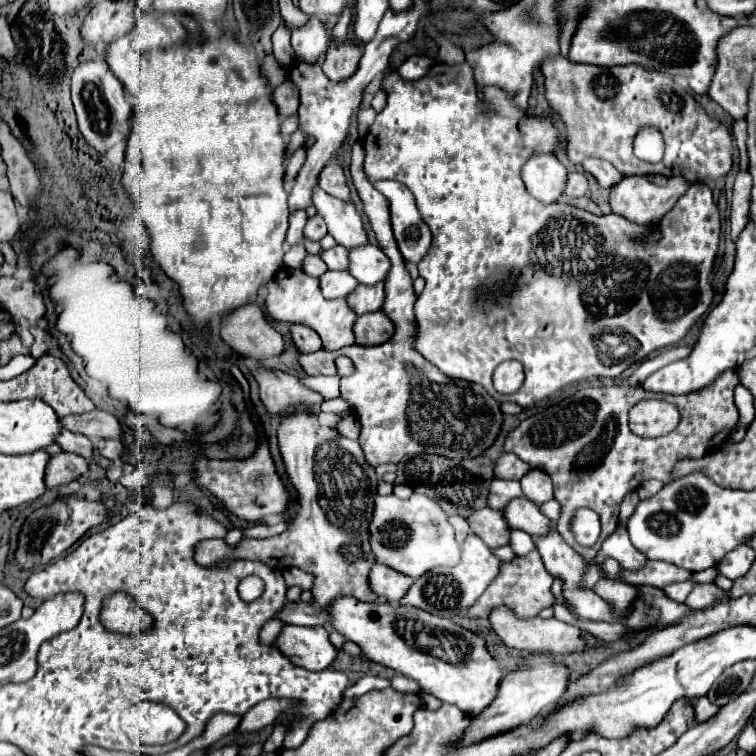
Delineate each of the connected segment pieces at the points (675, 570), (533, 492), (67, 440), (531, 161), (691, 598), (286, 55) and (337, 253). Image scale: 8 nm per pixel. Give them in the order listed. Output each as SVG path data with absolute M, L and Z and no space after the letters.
M648 562L640 572L626 572L622 570L626 582L630 584L652 584L662 588L664 584L670 582L682 582L682 580L690 580L690 572L674 566L670 562Z
M532 468L530 474L526 474L526 478L520 480L522 484L522 492L528 500L532 500L534 504L544 504L548 500L552 500L552 480L546 472L538 470L538 468Z
M60 428L60 434L56 434L56 444L64 452L82 454L84 458L92 456L92 442L90 442L90 438L82 436L82 434L74 434L74 432L66 430L66 428Z
M532 154L522 166L522 182L530 196L542 204L552 204L562 196L566 166L552 154Z
M696 584L694 590L688 594L684 604L688 604L694 610L702 610L702 608L712 606L720 598L722 598L722 590L718 586L714 586L714 584Z
M284 24L272 36L272 54L276 62L284 68L290 68L294 64L294 50L290 46L290 30Z
M334 246L330 250L320 250L318 254L330 270L348 270L348 252L344 246Z

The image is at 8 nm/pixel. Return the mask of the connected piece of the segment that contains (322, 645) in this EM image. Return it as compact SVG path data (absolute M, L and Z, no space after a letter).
M286 626L274 640L274 646L278 646L278 650L282 650L294 666L316 672L332 666L338 654L328 640L326 628L322 626Z

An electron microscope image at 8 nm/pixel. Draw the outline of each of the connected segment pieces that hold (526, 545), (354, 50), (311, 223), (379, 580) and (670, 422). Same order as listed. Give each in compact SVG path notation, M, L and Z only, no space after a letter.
M510 530L510 546L512 550L518 554L528 554L530 550L534 550L534 544L530 540L530 536L522 530Z
M330 42L330 48L328 48L326 58L322 62L322 70L324 70L326 78L330 78L332 82L352 78L360 56L362 56L360 44L352 44L352 42L334 44L334 42Z
M312 216L308 218L306 222L306 228L304 228L304 236L310 238L310 240L320 240L322 236L326 234L326 224L324 224L324 218L322 216Z
M374 564L370 570L370 590L378 594L378 600L398 602L408 592L412 582L414 578L404 576L382 564Z
M644 400L630 410L630 428L645 438L665 435L678 426L678 410L664 400Z

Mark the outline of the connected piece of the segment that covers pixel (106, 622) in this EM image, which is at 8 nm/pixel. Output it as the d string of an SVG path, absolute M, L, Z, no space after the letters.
M114 592L104 598L100 621L108 632L116 634L142 634L152 628L154 620L144 612L134 596L126 592Z

